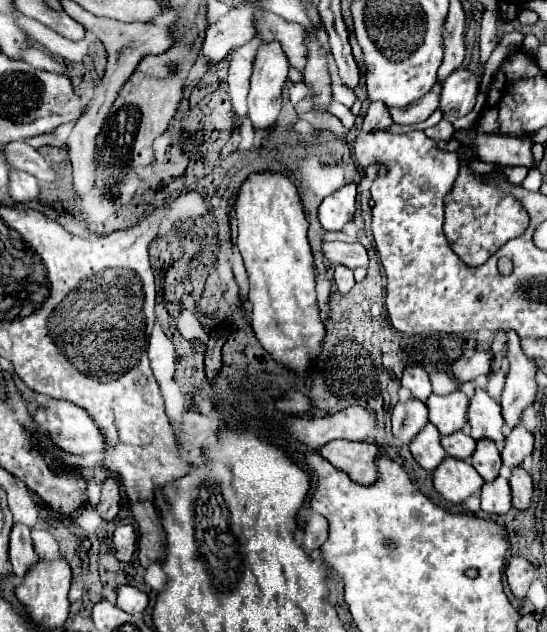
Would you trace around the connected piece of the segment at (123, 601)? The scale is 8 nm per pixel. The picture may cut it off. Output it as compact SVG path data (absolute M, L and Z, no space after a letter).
M122 584L118 586L116 590L118 594L118 600L116 600L116 606L128 614L138 614L142 612L146 606L148 606L148 596L146 592L130 586L130 584Z

